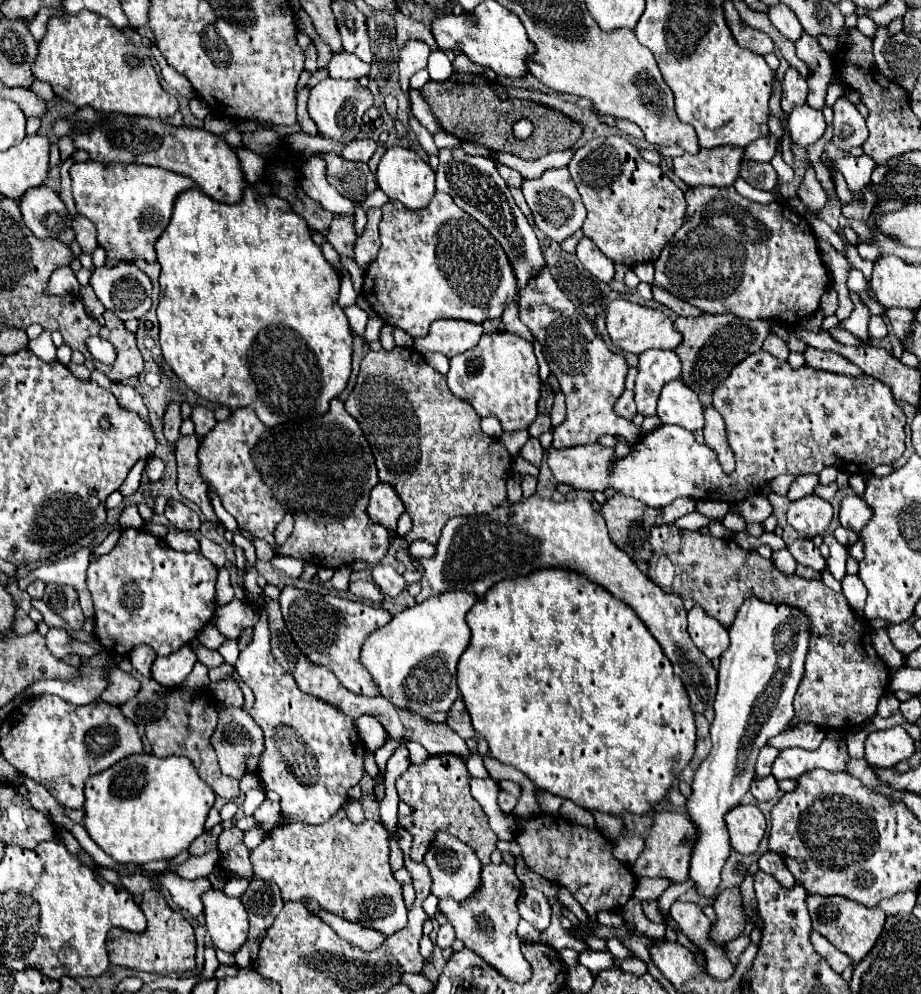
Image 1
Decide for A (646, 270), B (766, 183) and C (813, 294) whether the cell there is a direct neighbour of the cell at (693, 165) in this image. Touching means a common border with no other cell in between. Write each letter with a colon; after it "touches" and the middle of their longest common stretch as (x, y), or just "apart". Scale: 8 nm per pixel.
A: apart
B: touches (739, 168)
C: touches (711, 185)

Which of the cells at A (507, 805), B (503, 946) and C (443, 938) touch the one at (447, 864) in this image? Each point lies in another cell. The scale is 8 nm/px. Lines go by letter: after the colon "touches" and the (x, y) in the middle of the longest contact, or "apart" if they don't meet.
A: apart
B: touches (470, 894)
C: apart

